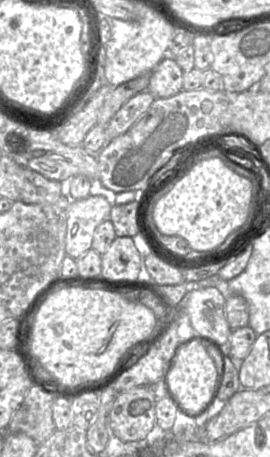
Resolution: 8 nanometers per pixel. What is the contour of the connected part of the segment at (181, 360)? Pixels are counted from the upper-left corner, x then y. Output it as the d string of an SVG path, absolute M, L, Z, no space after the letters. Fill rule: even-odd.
M198 341L184 346L167 375L170 393L190 411L200 410L209 400L216 370L208 350Z

